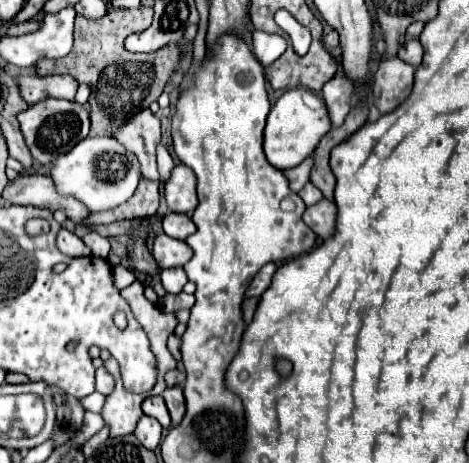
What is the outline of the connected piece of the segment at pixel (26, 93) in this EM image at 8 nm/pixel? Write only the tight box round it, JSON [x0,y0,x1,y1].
[17,76,77,106]

